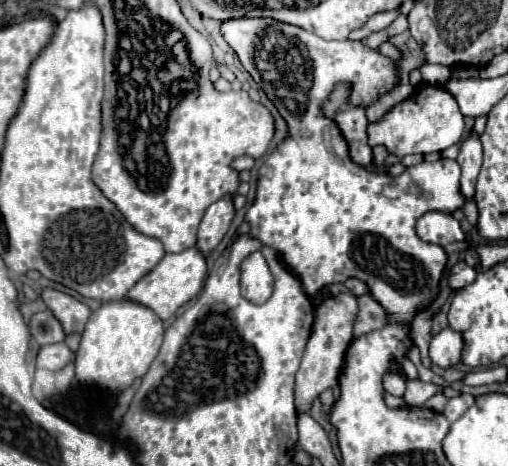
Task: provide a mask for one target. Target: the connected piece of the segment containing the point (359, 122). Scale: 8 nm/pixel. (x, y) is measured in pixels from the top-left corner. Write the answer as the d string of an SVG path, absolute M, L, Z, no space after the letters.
M345 108L333 120L339 124L339 128L349 144L351 158L361 166L369 166L373 162L373 150L367 142L369 122L365 118L365 112L355 110L355 108Z

